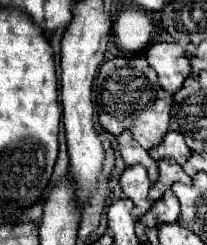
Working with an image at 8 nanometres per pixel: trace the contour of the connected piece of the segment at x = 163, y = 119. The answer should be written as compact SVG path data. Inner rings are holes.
M117 56L105 62L93 84L95 108L99 112L99 124L119 136L123 130L131 130L133 138L145 148L159 146L159 142L169 132L169 110L173 104L173 96L159 86L155 70L149 66L145 56Z

